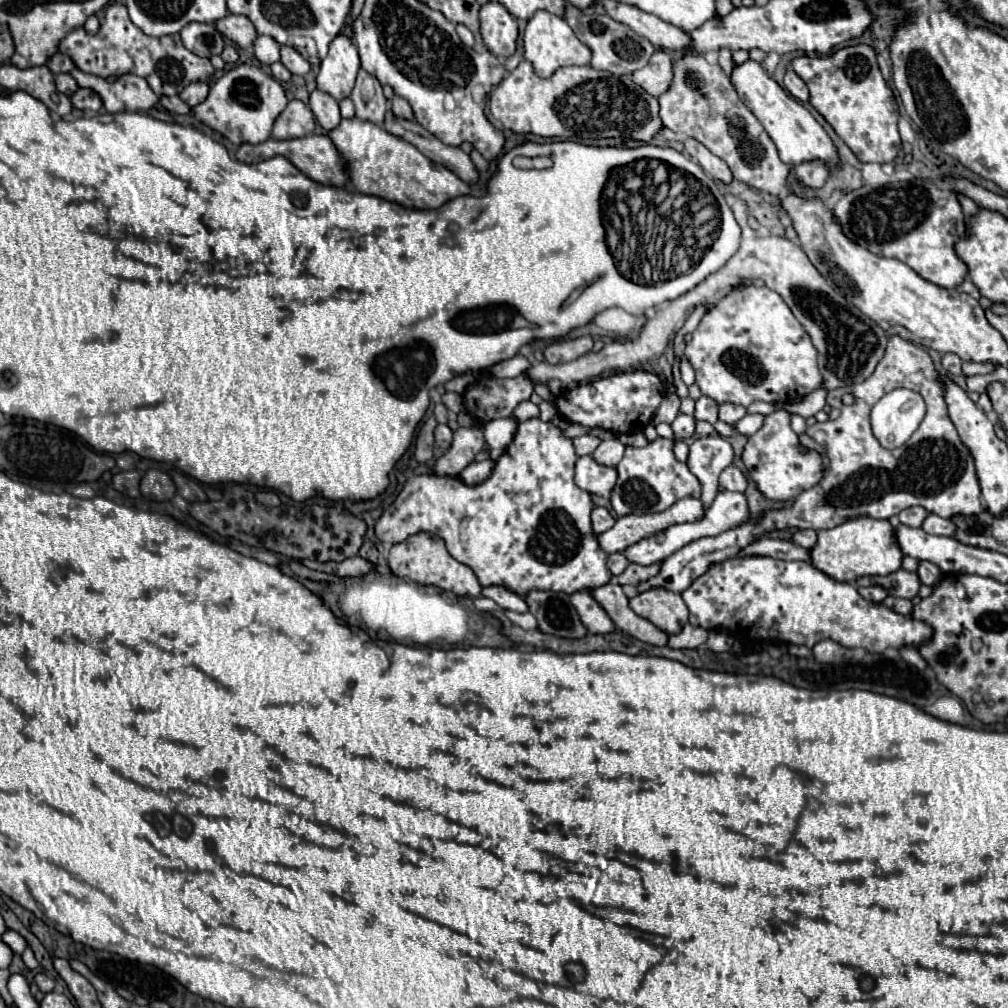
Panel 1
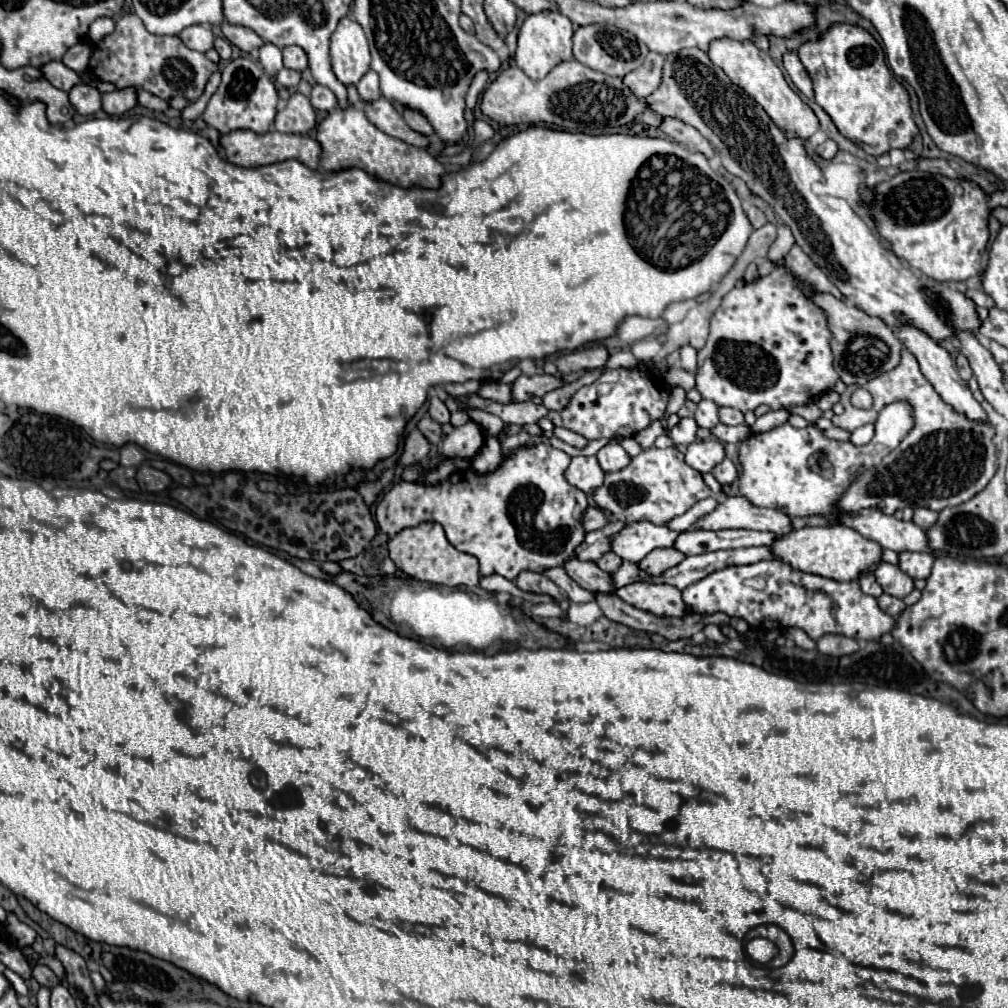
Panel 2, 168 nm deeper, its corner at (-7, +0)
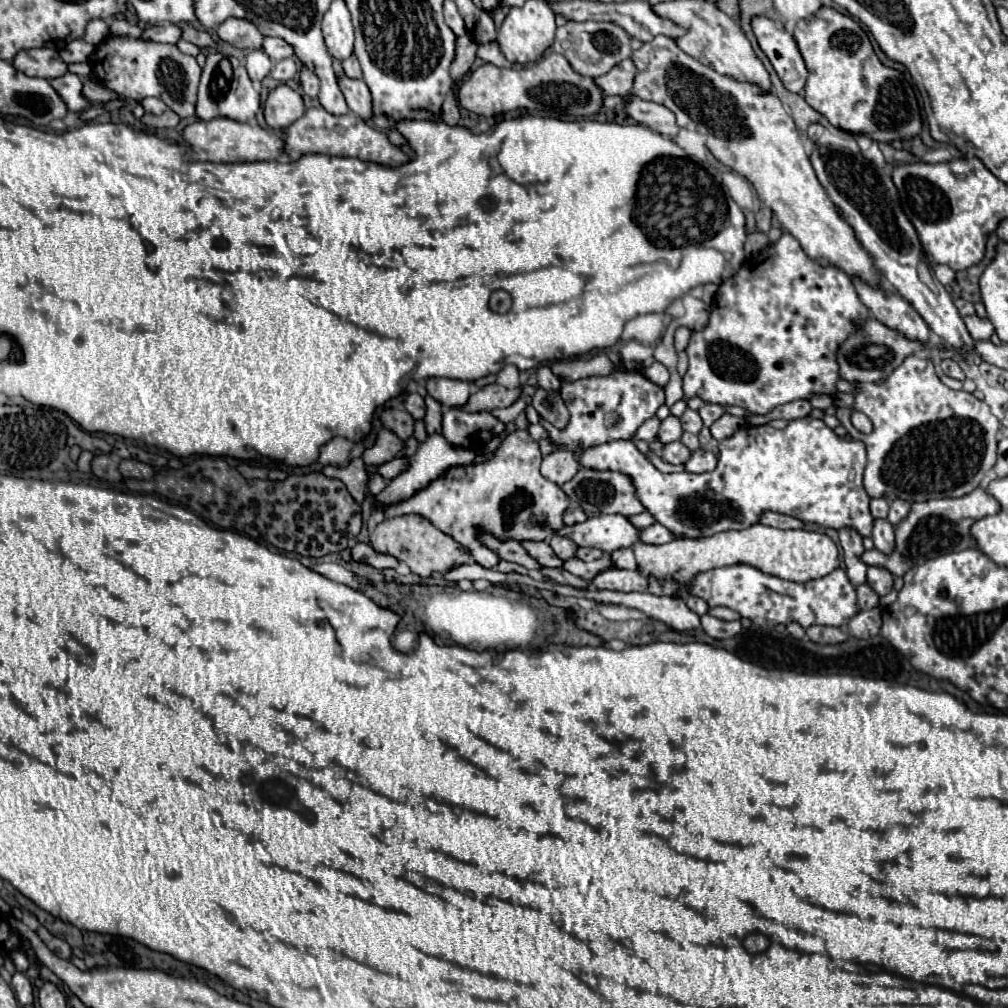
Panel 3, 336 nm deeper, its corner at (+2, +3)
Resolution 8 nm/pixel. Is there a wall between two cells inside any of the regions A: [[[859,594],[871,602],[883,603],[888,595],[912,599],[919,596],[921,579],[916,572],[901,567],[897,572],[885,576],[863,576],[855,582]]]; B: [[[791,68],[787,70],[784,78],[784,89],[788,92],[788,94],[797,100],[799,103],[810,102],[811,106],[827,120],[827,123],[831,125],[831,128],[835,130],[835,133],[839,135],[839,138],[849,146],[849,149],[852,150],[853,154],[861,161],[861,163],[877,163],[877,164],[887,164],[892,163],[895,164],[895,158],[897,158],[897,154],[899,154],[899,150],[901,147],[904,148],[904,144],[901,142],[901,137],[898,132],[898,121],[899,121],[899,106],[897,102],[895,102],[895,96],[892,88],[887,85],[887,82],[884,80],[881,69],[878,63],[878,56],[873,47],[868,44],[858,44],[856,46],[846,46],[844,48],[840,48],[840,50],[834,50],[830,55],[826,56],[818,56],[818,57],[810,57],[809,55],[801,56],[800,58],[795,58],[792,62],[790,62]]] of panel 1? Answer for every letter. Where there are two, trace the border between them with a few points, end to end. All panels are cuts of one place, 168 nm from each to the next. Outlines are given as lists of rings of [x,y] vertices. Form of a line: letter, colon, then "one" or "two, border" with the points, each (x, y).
A: two, border (858, 587), (876, 584), (881, 586), (888, 594)
B: two, border (790, 68), (806, 86), (810, 101)

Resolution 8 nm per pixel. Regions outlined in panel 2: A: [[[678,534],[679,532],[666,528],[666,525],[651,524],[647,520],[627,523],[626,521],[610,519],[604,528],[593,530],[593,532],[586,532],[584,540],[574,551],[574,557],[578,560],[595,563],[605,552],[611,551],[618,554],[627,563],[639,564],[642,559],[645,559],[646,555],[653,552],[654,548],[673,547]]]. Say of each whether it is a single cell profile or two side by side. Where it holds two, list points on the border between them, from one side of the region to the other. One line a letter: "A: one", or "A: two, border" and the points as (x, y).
A: two, border (626, 522), (609, 538), (611, 550)

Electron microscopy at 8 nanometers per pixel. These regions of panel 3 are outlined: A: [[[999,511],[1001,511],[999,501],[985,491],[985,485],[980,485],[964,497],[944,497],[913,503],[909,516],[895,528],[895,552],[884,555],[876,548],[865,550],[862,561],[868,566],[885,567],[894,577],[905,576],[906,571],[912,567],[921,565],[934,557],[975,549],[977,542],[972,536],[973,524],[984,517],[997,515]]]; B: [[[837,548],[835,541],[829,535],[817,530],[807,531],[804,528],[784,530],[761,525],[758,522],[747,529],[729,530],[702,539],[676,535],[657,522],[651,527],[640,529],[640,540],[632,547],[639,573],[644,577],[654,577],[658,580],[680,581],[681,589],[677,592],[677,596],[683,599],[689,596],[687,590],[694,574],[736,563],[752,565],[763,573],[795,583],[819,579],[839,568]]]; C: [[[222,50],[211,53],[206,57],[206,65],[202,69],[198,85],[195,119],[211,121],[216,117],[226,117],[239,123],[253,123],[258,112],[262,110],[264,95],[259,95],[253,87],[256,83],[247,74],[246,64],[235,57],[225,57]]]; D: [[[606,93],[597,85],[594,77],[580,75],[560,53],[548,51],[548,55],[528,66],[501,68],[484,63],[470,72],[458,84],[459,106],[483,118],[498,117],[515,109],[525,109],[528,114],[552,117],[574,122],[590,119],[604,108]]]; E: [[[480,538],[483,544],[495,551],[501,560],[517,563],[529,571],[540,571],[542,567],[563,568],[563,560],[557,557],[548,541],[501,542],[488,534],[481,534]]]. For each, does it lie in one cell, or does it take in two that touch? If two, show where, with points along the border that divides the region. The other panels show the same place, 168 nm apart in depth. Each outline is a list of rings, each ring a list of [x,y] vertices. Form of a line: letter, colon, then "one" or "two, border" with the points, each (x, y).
A: one
B: two, border (683, 538), (676, 538), (662, 544), (647, 543), (640, 540)
C: one
D: one
E: two, border (523, 543), (522, 546), (526, 552), (542, 566)

